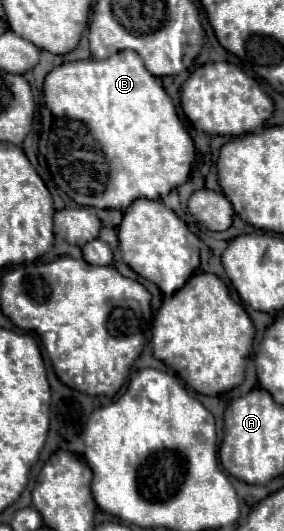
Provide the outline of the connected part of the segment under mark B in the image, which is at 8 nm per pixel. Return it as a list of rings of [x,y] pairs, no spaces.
[[[121,50],[107,60],[77,60],[53,68],[43,84],[45,104],[53,116],[49,134],[39,144],[55,184],[79,206],[125,210],[137,198],[161,200],[187,182],[195,160],[195,146],[177,118],[161,78],[153,76],[133,50]]]

